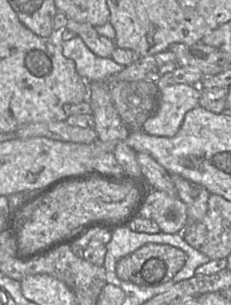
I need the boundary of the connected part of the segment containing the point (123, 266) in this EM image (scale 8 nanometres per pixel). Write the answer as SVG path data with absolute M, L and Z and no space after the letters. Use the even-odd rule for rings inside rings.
M147 243L116 264L117 276L138 286L153 287L170 281L185 265L184 251L169 244Z

